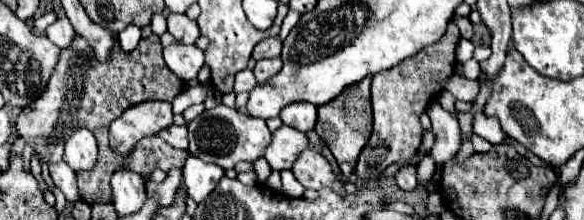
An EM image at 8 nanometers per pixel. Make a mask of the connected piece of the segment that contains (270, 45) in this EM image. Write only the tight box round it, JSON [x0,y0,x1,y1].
[252,38,282,60]

